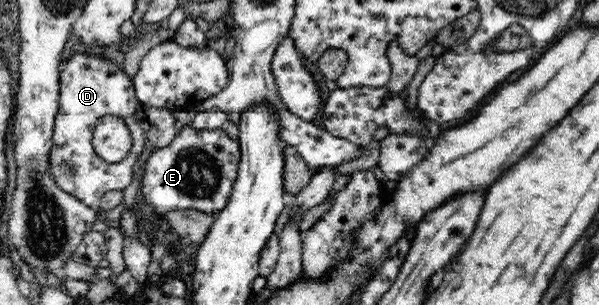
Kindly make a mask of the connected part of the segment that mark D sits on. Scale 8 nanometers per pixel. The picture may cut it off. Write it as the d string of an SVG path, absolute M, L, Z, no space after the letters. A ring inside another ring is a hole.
M97 50L75 52L65 63L65 69L60 70L60 86L58 97L58 112L54 117L53 128L53 147L49 154L50 174L55 180L55 185L61 191L76 197L87 207L100 211L100 199L109 191L123 191L127 189L131 179L133 179L133 167L140 159L142 151L147 149L145 132L140 126L140 122L134 113L141 105L135 95L133 79L123 72L122 65L115 59L105 59L102 57L103 52ZM104 115L119 115L125 120L128 138L132 141L132 148L127 153L127 157L118 162L107 162L97 155L92 143L93 132L100 117Z

